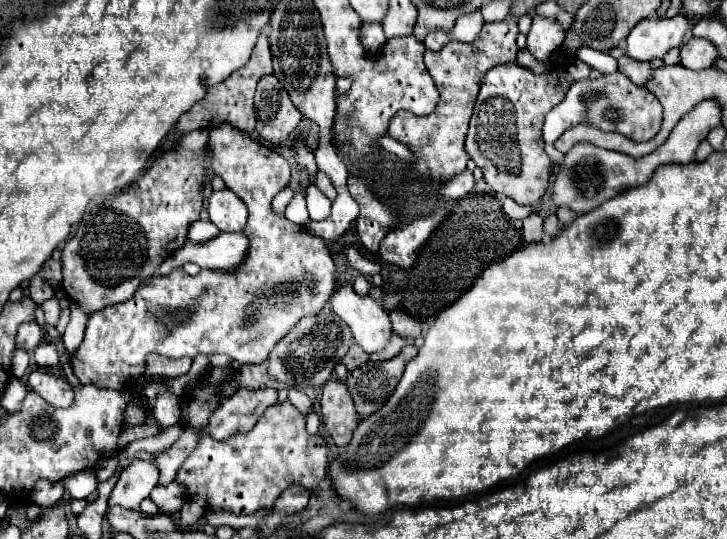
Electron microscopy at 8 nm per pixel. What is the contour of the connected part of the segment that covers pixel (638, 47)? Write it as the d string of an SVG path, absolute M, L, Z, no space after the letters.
M674 16L670 20L642 20L626 38L624 54L636 62L652 62L654 58L664 58L668 50L684 44L692 28L692 22L686 16Z

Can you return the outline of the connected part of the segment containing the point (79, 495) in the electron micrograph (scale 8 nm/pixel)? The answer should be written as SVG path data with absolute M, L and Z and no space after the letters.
M92 470L90 472L78 472L78 474L72 474L72 476L66 476L62 482L66 484L66 492L70 492L70 496L76 498L76 500L88 500L88 496L98 486L96 474Z

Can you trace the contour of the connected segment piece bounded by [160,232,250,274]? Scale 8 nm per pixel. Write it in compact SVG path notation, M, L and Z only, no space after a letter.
M222 232L208 244L190 244L186 242L176 250L176 256L170 256L160 266L160 274L168 274L174 268L180 268L184 262L196 262L204 270L214 272L236 272L240 264L246 260L250 248L250 240L244 232L228 234Z

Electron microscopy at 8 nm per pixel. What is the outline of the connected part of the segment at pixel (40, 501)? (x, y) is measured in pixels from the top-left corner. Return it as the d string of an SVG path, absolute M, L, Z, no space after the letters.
M40 480L40 482L36 482L36 488L32 492L32 502L38 504L40 508L50 508L50 506L60 502L62 494L64 494L64 484L62 482L52 484L48 480Z

